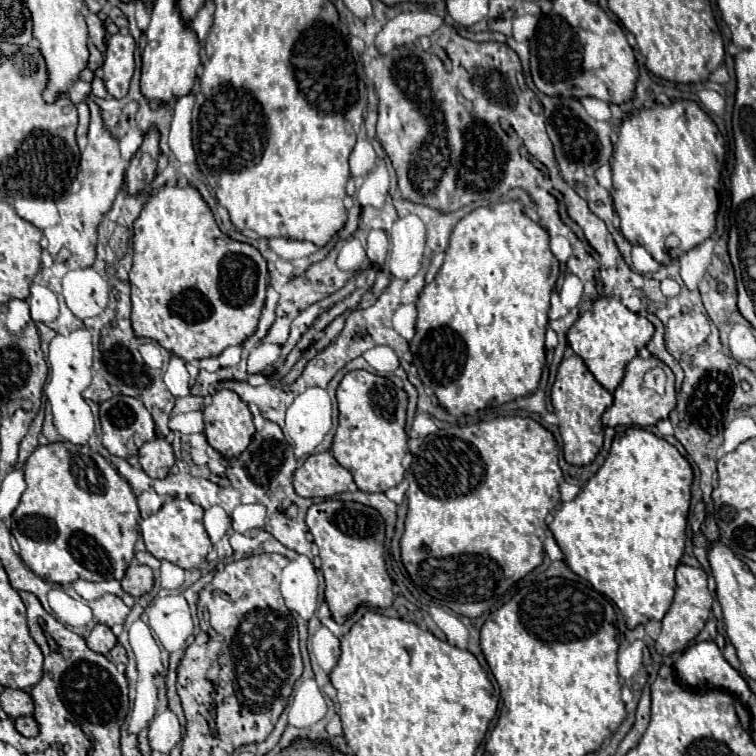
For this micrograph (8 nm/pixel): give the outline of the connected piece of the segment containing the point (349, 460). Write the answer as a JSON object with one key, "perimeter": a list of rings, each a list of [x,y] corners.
{"perimeter":[[[364,370],[348,372],[336,392],[340,422],[332,442],[332,454],[340,466],[352,476],[362,492],[386,492],[404,478],[402,458],[408,452],[408,436],[404,432],[408,396],[390,378]]]}

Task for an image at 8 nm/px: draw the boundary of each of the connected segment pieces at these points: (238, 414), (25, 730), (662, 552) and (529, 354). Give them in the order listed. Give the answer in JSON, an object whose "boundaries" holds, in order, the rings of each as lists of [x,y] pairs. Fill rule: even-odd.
{"boundaries":[[[[220,390],[220,392],[216,392],[216,396],[210,398],[210,404],[204,408],[204,424],[206,424],[204,434],[206,434],[208,444],[226,458],[240,456],[248,448],[248,444],[256,432],[254,422],[252,422],[252,412],[238,398],[238,394],[230,392],[230,390]]],[[[20,716],[14,720],[14,726],[16,730],[22,734],[22,736],[36,736],[38,734],[38,724],[32,716]]],[[[628,428],[626,432],[622,432],[614,438],[612,450],[606,458],[606,462],[602,464],[602,468],[588,480],[588,484],[580,490],[580,494],[572,502],[566,502],[566,504],[560,506],[560,510],[554,514],[552,522],[548,524],[548,528],[554,534],[560,550],[564,552],[568,568],[574,574],[578,574],[580,578],[588,580],[594,586],[596,592],[608,596],[620,608],[620,612],[624,614],[624,620],[626,620],[630,630],[640,626],[640,624],[646,624],[648,620],[658,620],[660,622],[664,618],[664,614],[668,612],[670,604],[672,604],[674,586],[676,586],[674,572],[676,572],[676,566],[680,564],[680,558],[684,554],[684,542],[686,542],[686,518],[688,518],[688,508],[690,508],[690,486],[692,486],[692,468],[690,468],[688,460],[672,444],[668,444],[666,440],[658,438],[652,432],[646,432],[646,430],[640,430],[640,428]]],[[[510,200],[510,202],[500,202],[496,206],[482,206],[472,210],[470,214],[466,214],[454,228],[454,232],[450,234],[450,244],[446,248],[446,258],[442,268],[438,270],[436,278],[424,286],[422,294],[416,300],[416,308],[418,308],[418,320],[416,320],[416,334],[410,342],[410,352],[414,356],[414,366],[418,368],[418,376],[422,380],[422,384],[426,388],[430,388],[430,394],[434,394],[438,398],[438,404],[452,416],[472,416],[478,410],[484,410],[490,404],[506,404],[512,402],[520,396],[528,396],[534,394],[538,390],[540,384],[540,376],[542,376],[542,368],[546,364],[546,348],[544,348],[544,332],[546,332],[546,324],[548,324],[548,310],[550,310],[550,294],[554,290],[554,284],[558,280],[558,260],[554,258],[554,254],[550,252],[550,238],[548,232],[536,224],[534,220],[530,220],[524,214],[524,208],[518,200]]]]}

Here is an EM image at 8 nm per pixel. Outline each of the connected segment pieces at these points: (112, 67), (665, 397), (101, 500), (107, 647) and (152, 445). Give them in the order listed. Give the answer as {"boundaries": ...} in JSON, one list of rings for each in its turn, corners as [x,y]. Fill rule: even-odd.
{"boundaries":[[[[114,34],[106,44],[104,66],[94,74],[106,84],[112,98],[124,98],[128,92],[130,78],[134,74],[134,38],[130,34]]],[[[636,356],[634,360],[628,362],[624,380],[616,388],[616,392],[614,392],[614,404],[604,412],[602,422],[604,422],[604,426],[610,426],[610,428],[616,428],[616,426],[640,426],[640,428],[646,428],[646,426],[654,426],[658,420],[668,418],[668,414],[674,408],[676,408],[676,394],[674,394],[674,374],[672,374],[672,370],[664,362],[660,362],[658,358],[654,358],[654,356],[648,358],[648,360],[642,360],[642,358]],[[656,366],[660,366],[666,372],[666,376],[668,376],[668,380],[666,380],[666,392],[662,396],[656,394],[654,390],[644,388],[644,384],[642,384],[644,374],[648,370],[656,368]]],[[[54,442],[54,444],[38,446],[30,454],[30,458],[24,464],[24,478],[26,478],[28,488],[24,490],[24,494],[20,498],[20,504],[12,514],[12,526],[10,526],[10,532],[12,532],[12,536],[16,538],[16,542],[20,546],[20,558],[24,560],[24,564],[34,574],[38,574],[40,578],[44,578],[46,582],[52,582],[52,584],[72,584],[72,582],[76,582],[80,578],[84,578],[84,580],[108,580],[108,578],[122,580],[124,570],[128,568],[130,560],[134,558],[134,542],[136,542],[136,534],[138,534],[140,512],[138,512],[136,496],[134,496],[130,484],[116,472],[116,468],[104,456],[100,456],[94,450],[90,450],[90,446],[76,446],[76,444],[70,444],[70,442]]],[[[96,624],[96,626],[90,630],[90,634],[88,634],[88,638],[86,638],[86,644],[88,644],[90,650],[108,656],[108,652],[110,652],[112,646],[116,644],[116,636],[112,634],[112,630],[110,630],[108,626]]],[[[154,438],[146,442],[138,452],[140,464],[150,478],[166,478],[174,466],[174,450],[164,438]]]]}

